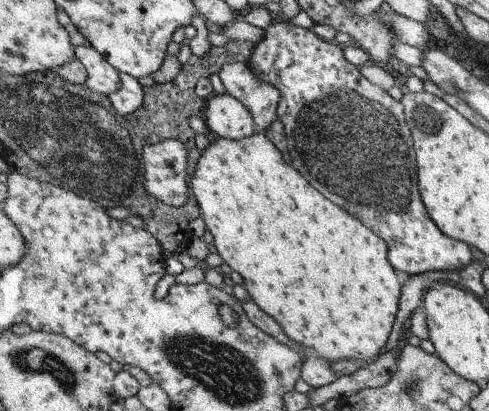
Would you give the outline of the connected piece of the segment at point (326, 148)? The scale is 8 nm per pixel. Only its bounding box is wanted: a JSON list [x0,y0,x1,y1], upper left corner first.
[247,20,473,275]

